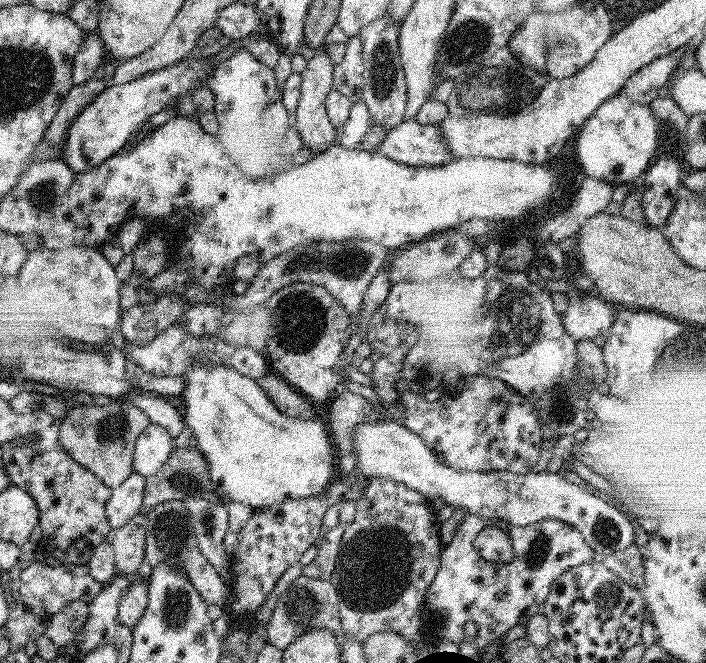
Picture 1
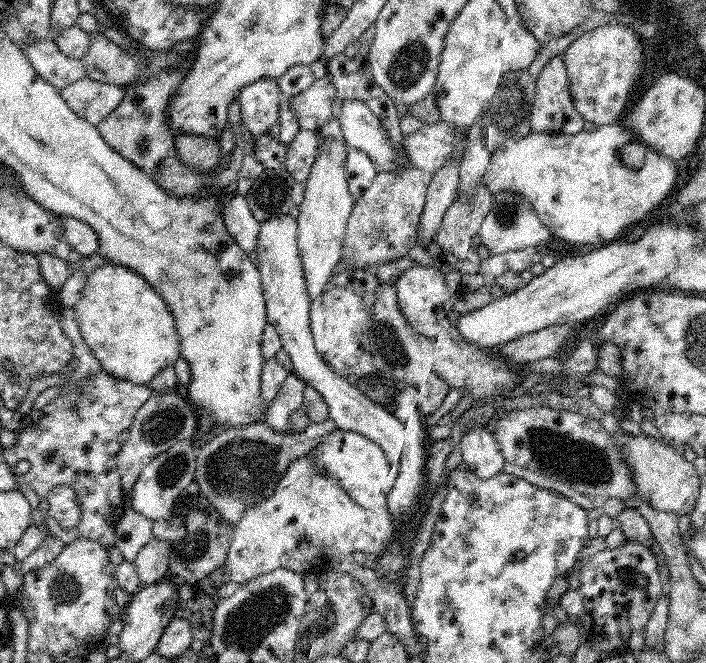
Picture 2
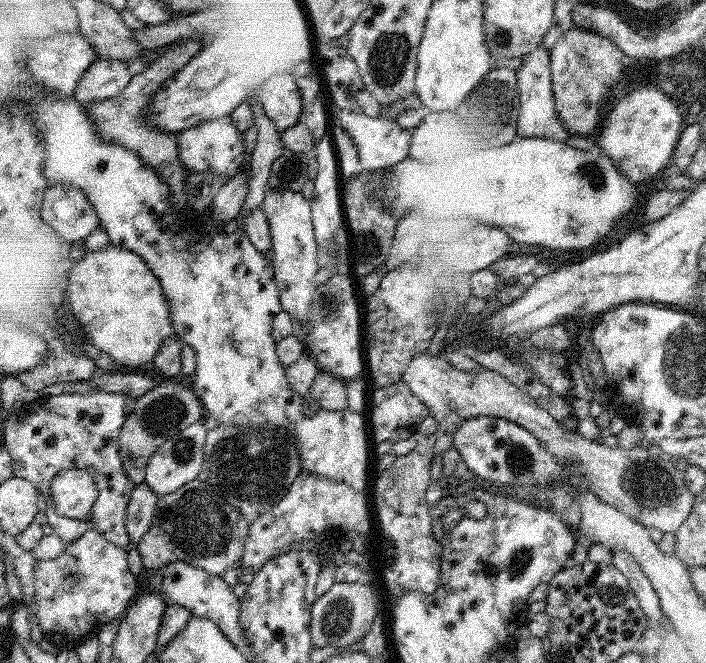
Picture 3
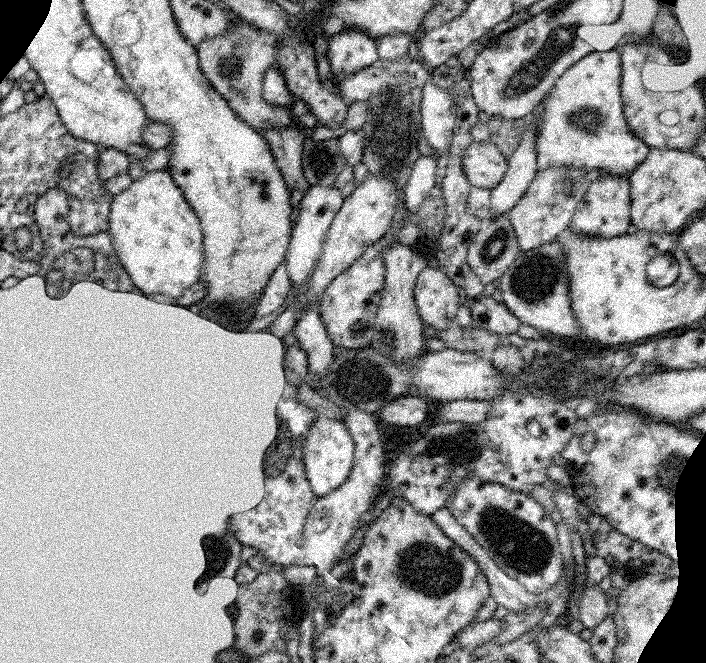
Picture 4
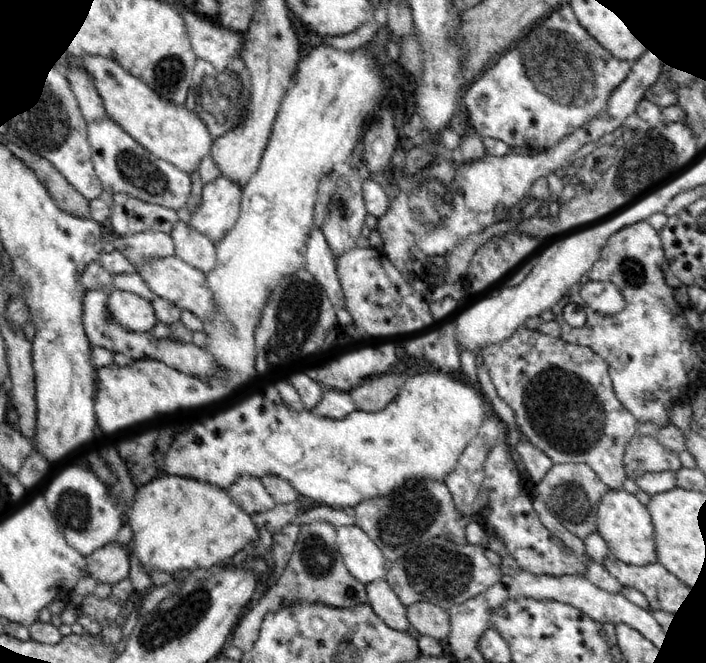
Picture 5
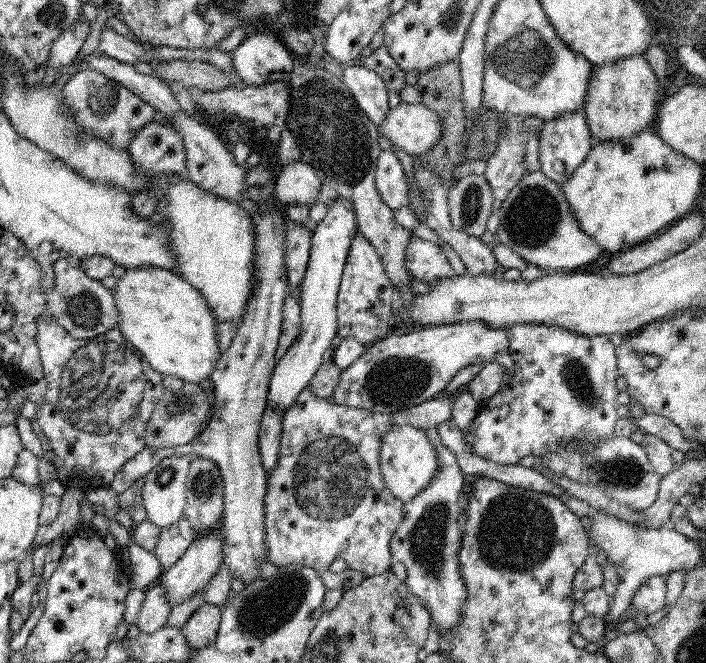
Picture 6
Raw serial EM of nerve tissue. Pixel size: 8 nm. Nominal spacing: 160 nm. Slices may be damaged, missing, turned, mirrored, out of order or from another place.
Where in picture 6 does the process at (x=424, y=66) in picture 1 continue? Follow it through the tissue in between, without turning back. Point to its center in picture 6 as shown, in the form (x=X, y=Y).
(x=529, y=71)

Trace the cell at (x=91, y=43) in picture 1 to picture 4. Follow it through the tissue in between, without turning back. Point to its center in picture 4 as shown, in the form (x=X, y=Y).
(x=199, y=19)

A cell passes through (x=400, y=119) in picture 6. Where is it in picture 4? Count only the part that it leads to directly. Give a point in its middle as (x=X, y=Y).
(x=485, y=167)

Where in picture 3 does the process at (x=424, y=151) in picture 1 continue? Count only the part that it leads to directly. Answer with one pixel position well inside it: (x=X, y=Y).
(x=383, y=145)

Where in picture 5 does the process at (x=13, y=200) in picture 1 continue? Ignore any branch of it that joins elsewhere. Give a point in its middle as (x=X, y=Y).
(x=84, y=507)

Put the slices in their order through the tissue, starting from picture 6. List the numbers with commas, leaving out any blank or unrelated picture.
6, 4, 2, 3, 5, 1

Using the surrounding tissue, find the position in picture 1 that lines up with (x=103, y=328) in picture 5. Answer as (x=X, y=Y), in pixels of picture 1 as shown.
(x=241, y=99)

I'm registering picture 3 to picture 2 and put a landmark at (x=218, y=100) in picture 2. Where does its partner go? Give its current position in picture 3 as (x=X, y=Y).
(x=239, y=85)

